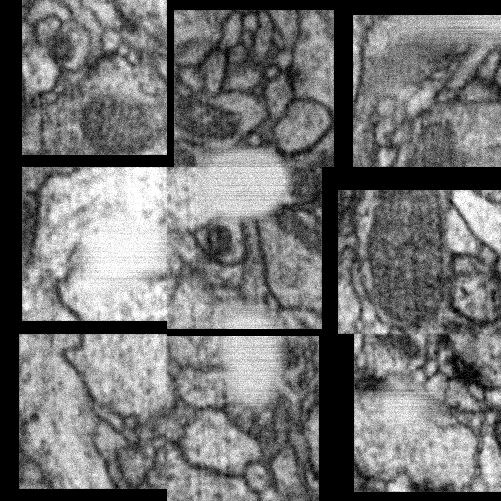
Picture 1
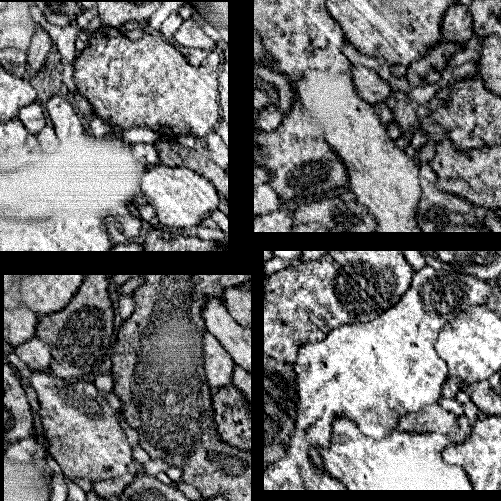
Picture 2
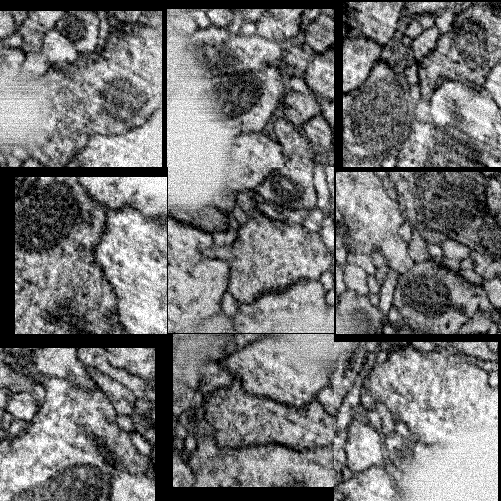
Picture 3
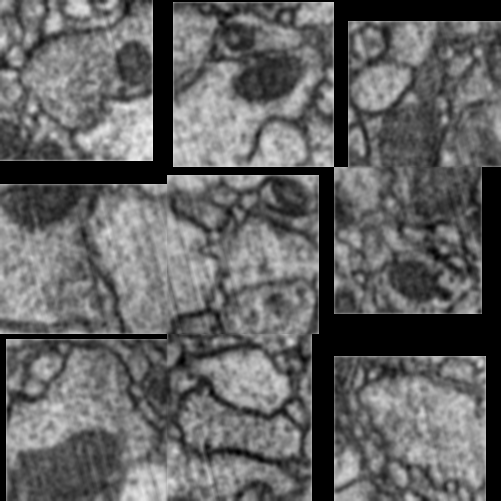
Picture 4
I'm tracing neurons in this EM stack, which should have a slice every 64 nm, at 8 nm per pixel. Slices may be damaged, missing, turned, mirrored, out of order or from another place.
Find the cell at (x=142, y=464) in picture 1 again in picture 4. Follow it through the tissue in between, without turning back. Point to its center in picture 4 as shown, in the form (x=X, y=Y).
(x=165, y=396)

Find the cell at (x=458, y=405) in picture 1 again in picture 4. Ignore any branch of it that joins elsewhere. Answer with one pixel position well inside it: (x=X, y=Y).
(x=459, y=371)

